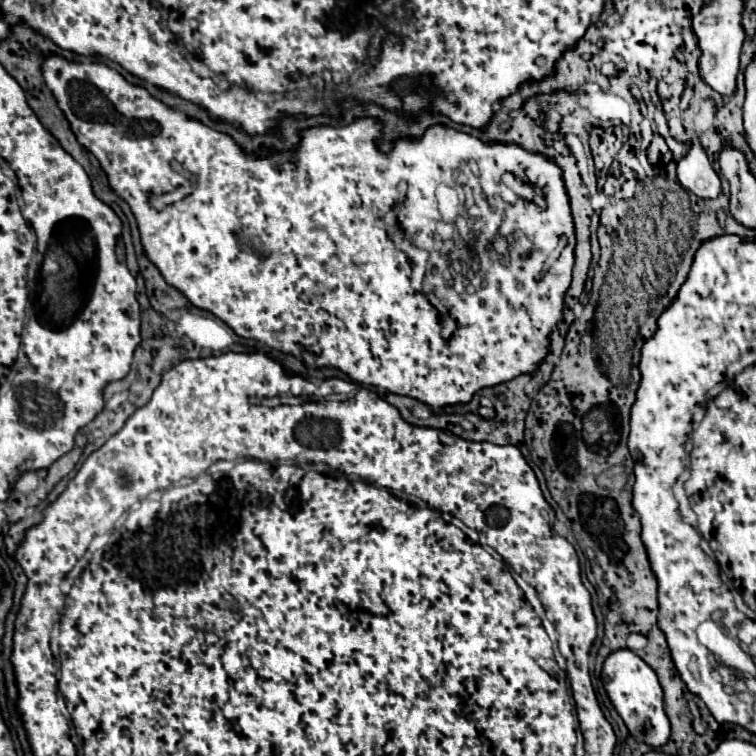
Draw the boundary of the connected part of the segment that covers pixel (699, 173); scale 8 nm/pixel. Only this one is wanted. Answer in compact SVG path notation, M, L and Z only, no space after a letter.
M692 144L688 156L678 162L678 180L698 198L718 198L722 192L720 178L700 144Z

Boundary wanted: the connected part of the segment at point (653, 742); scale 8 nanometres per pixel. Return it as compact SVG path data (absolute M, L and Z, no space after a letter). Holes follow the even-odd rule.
M632 650L612 652L604 662L602 682L604 682L604 688L610 696L616 712L620 714L620 718L624 720L626 728L636 738L636 742L644 742L644 744L654 746L654 748L660 748L668 742L670 720L664 712L662 686L658 682L656 672L640 656L636 656ZM638 730L648 730L648 732L638 732Z

